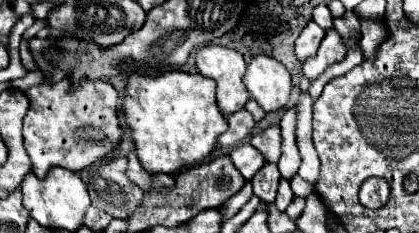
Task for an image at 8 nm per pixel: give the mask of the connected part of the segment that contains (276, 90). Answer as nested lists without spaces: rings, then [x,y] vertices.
[[[256,55],[246,69],[246,75],[242,77],[250,97],[266,111],[278,111],[286,105],[292,89],[292,77],[286,71],[286,67],[268,57],[268,55]]]

